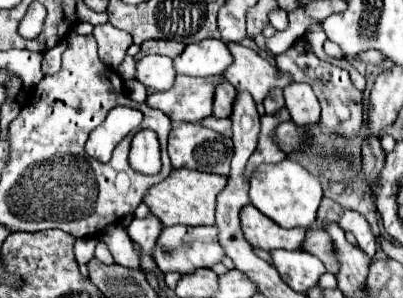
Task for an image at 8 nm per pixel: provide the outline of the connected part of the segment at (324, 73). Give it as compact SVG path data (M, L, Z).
M302 37L296 39L296 43L282 55L276 55L276 67L284 73L290 73L294 81L298 83L308 83L322 107L322 117L320 117L320 131L322 133L344 133L344 135L354 135L358 133L360 125L362 125L362 93L354 89L350 75L346 69L330 63L330 61L322 61L314 55L310 43Z

